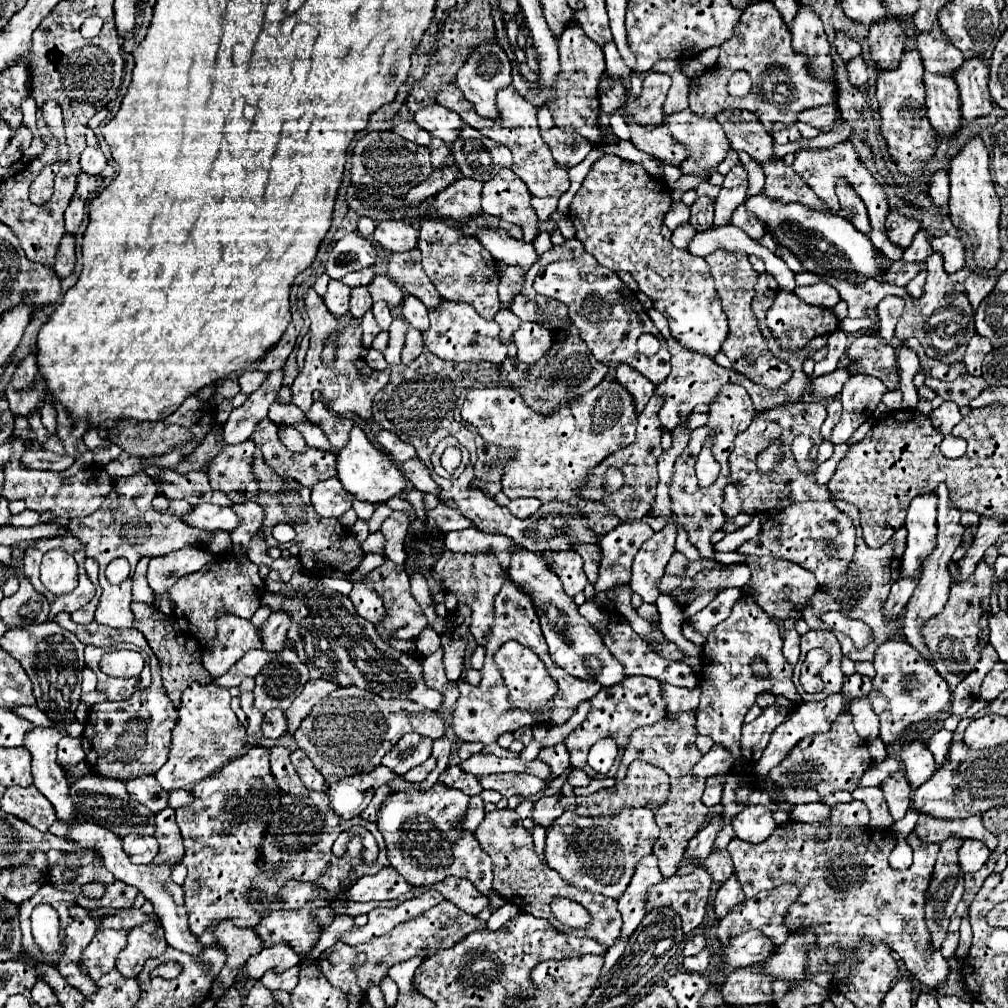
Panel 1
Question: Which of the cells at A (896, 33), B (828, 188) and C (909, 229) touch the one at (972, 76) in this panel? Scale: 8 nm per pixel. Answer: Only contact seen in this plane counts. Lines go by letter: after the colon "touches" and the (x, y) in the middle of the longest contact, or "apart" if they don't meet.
A: apart
B: apart
C: apart

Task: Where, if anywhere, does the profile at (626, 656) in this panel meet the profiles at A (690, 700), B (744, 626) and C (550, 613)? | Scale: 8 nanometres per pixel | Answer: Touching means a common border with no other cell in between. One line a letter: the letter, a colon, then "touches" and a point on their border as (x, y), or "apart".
A: touches (678, 685)
B: touches (699, 677)
C: touches (602, 640)

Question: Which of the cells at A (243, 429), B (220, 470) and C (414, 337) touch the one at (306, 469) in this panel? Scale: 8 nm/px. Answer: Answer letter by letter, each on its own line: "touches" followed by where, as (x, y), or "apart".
A: touches (256, 426)
B: touches (253, 442)
C: apart

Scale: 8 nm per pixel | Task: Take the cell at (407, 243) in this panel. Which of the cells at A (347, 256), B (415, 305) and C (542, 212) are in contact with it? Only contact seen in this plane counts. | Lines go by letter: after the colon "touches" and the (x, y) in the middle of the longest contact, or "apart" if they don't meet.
A: touches (375, 244)
B: apart
C: apart

